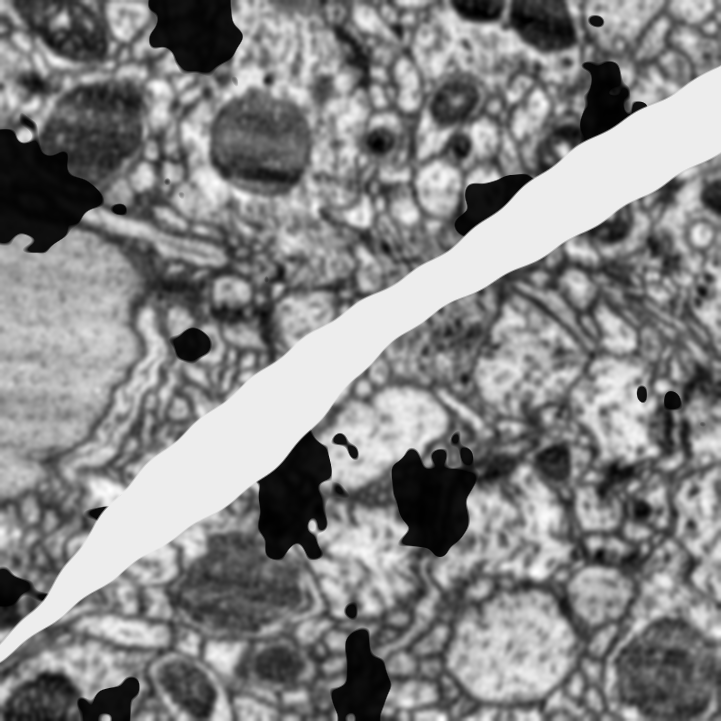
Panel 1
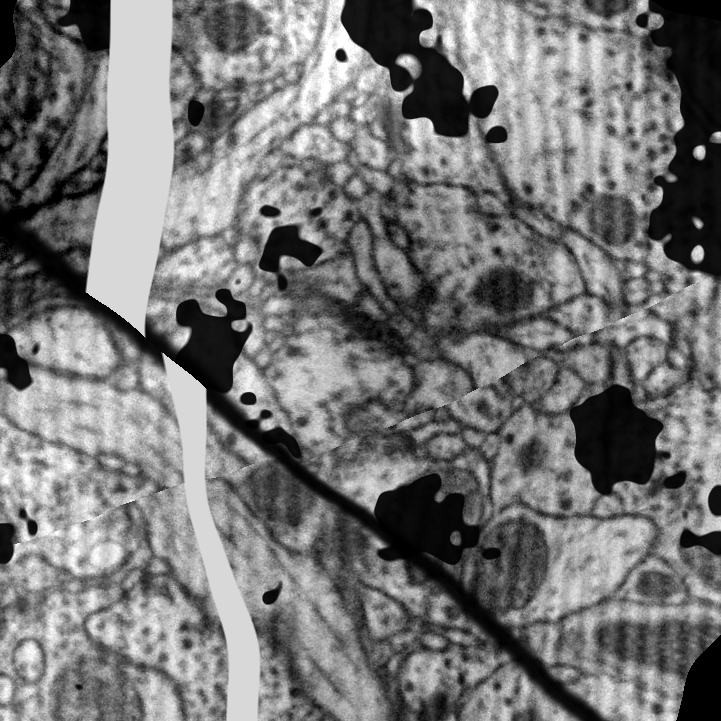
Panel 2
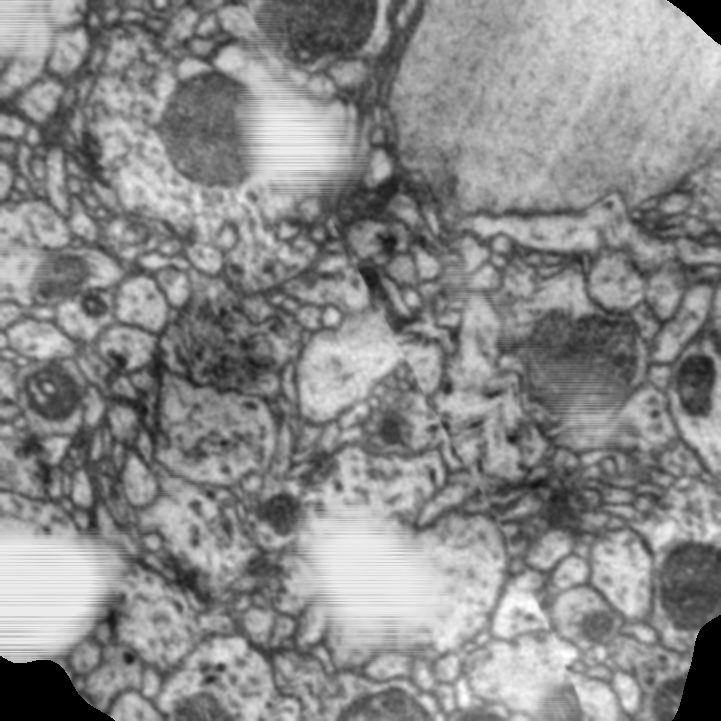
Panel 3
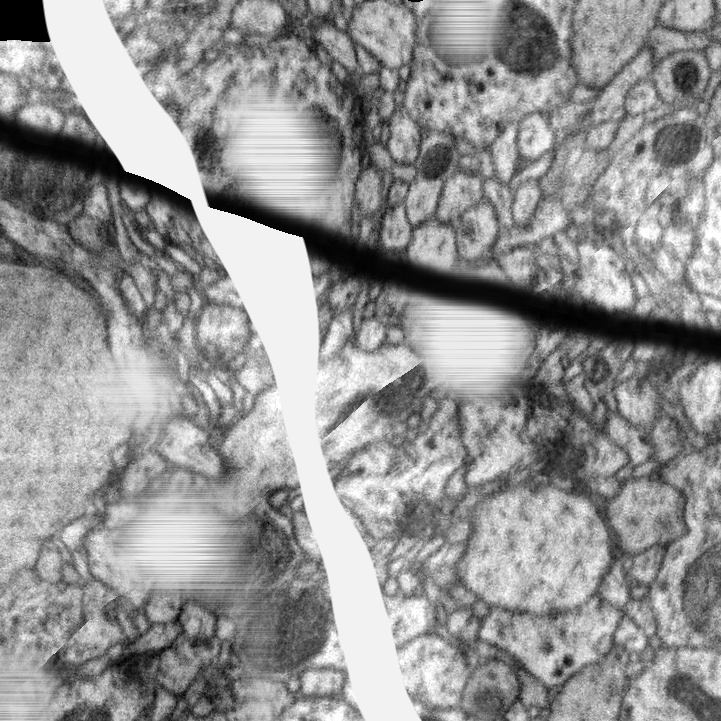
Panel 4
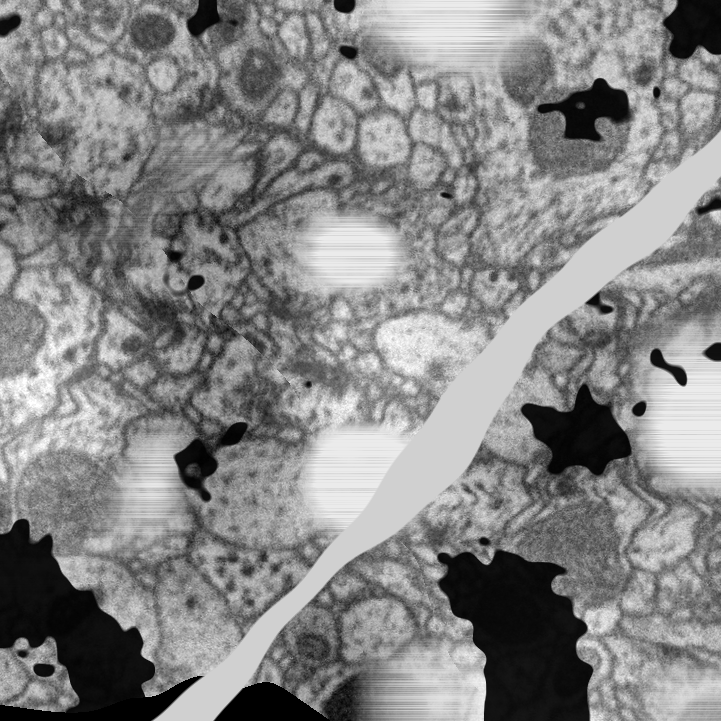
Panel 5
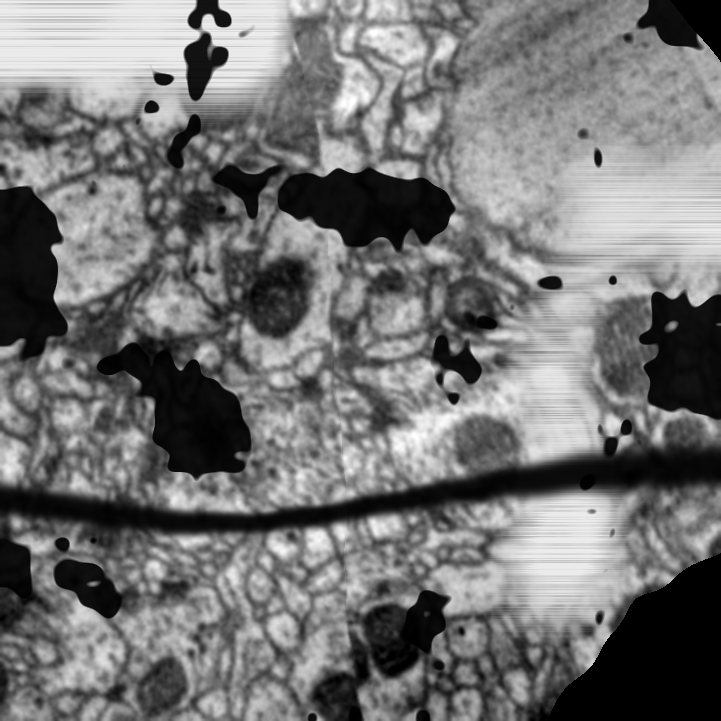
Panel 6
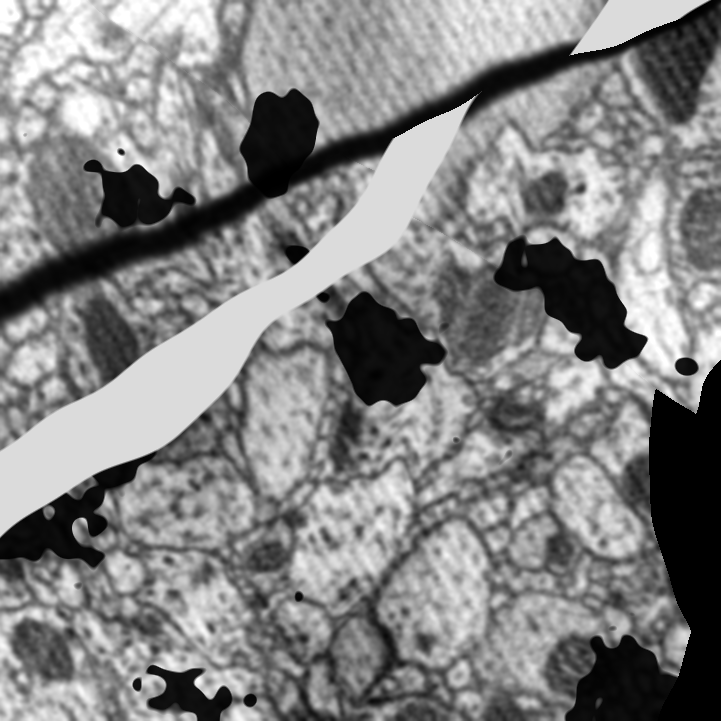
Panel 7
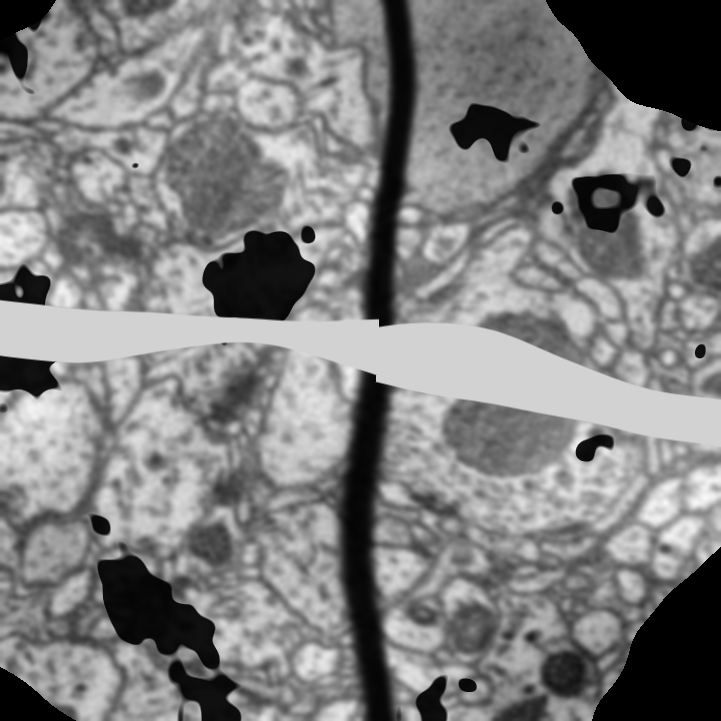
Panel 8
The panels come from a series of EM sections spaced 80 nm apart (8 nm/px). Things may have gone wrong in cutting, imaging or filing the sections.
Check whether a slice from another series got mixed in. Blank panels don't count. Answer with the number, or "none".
2

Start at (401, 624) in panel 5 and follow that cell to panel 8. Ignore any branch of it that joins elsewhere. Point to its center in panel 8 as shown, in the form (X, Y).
(7, 241)

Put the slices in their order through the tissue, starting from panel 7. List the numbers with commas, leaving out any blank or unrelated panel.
7, 8, 3, 1, 5, 4, 6

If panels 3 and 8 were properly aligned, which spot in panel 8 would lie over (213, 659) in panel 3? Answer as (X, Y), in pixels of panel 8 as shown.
(103, 682)

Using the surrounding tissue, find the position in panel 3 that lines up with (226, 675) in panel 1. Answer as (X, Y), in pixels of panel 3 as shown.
(664, 412)

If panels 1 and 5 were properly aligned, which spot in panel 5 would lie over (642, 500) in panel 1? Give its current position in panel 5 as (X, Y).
(131, 335)

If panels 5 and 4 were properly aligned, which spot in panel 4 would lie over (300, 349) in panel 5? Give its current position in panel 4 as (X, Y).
(552, 362)

